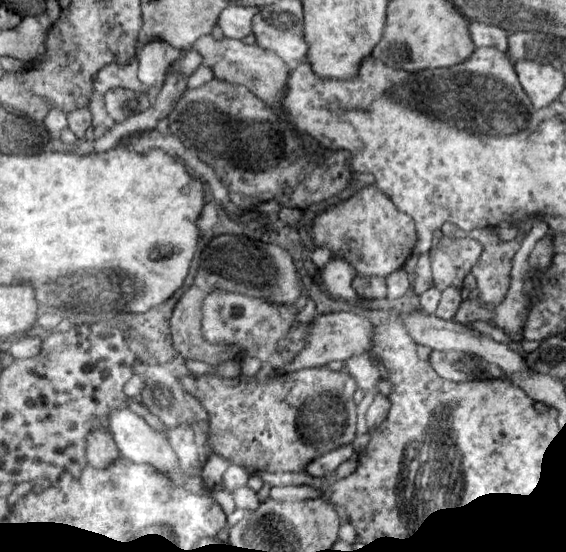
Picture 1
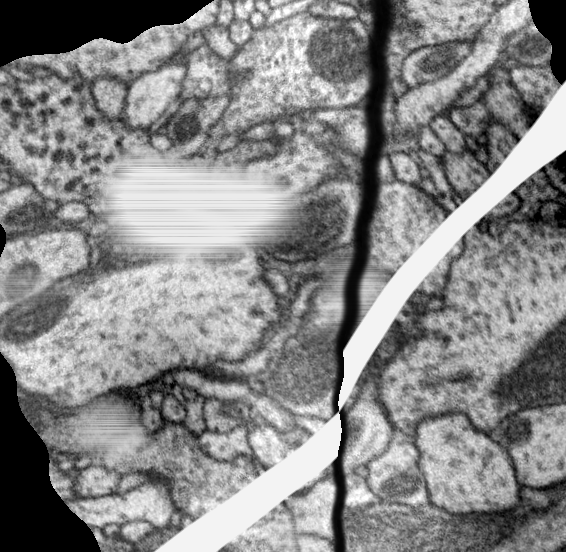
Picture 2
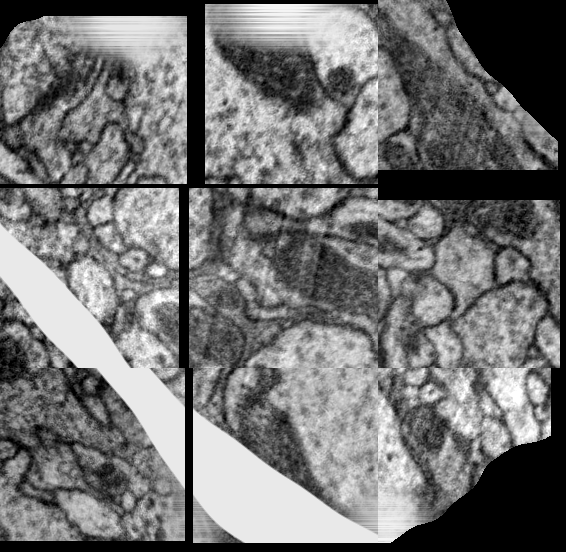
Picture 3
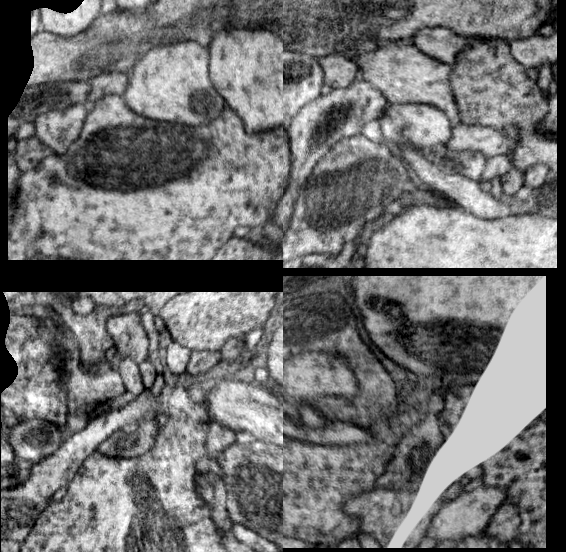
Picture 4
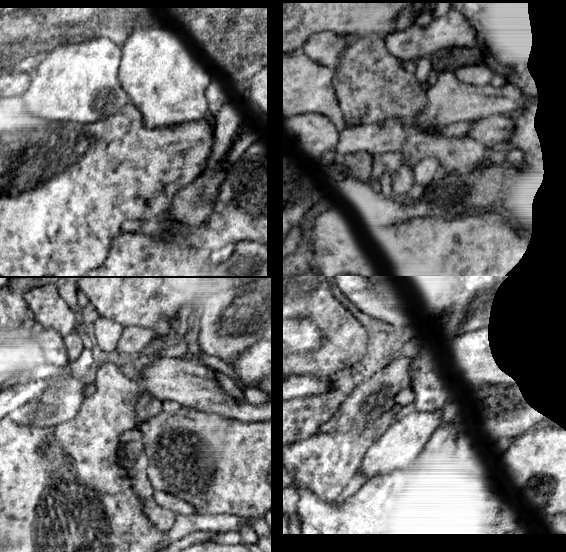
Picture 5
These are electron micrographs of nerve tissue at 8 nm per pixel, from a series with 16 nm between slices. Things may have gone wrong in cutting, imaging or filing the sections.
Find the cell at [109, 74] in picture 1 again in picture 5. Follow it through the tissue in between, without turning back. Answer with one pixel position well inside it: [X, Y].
[376, 139]

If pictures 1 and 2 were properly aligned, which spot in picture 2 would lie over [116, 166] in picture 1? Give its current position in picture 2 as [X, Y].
[191, 351]

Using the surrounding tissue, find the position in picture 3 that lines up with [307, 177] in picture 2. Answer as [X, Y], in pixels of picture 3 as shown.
[147, 340]

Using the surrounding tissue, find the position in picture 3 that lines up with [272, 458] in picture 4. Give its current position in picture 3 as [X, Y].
[35, 356]

